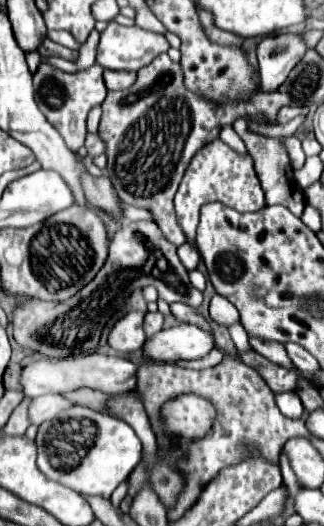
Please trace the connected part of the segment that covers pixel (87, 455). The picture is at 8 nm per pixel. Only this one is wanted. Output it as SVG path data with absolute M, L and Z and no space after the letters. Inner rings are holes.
M73 406L69 410L63 410L53 420L43 422L37 432L37 450L39 450L37 466L45 474L45 478L59 482L75 492L89 494L89 496L103 496L103 498L109 498L113 490L133 472L133 468L141 460L141 440L137 438L137 434L127 422L115 416L99 414L83 406Z

